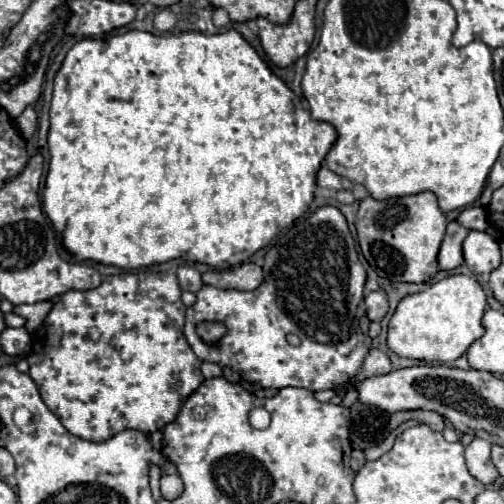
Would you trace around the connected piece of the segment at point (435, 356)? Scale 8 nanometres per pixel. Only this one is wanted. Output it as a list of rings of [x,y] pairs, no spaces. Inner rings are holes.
[[[457,274],[457,276],[447,276],[439,280],[437,284],[432,284],[417,294],[405,296],[399,306],[395,308],[391,320],[389,320],[389,334],[387,334],[387,344],[397,356],[413,358],[413,360],[425,360],[425,362],[453,362],[461,354],[467,352],[467,348],[479,340],[485,332],[483,328],[483,312],[487,308],[487,296],[481,284],[467,274]]]

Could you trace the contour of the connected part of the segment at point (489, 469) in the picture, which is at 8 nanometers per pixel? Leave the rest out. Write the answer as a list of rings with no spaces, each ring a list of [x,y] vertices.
[[[475,438],[465,448],[465,460],[467,460],[467,468],[471,476],[475,476],[483,484],[493,482],[499,476],[495,464],[491,462],[491,442],[483,438]]]

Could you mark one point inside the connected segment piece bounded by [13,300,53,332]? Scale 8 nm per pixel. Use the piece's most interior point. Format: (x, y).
(35, 313)

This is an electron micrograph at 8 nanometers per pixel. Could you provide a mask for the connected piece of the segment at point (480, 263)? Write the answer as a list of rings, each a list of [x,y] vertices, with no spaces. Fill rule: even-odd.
[[[471,230],[463,242],[463,256],[475,274],[489,274],[501,264],[499,242],[487,232]]]

